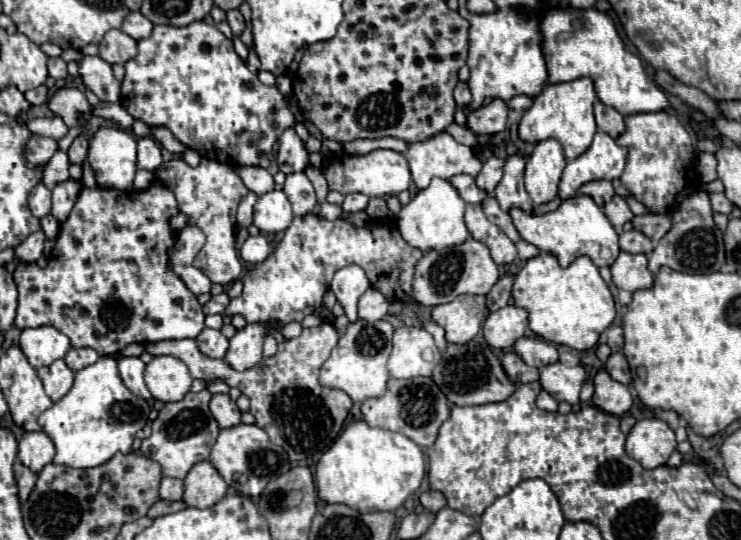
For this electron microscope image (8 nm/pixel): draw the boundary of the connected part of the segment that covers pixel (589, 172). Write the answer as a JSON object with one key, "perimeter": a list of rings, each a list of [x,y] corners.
{"perimeter":[[[596,132],[590,148],[566,164],[558,190],[560,200],[576,196],[578,188],[586,182],[620,178],[626,166],[626,156],[628,152],[624,146],[618,146],[606,132]]]}

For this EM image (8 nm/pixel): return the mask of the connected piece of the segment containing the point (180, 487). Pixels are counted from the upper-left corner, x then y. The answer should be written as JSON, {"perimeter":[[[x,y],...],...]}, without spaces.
{"perimeter":[[[162,478],[162,484],[160,484],[160,498],[162,500],[182,500],[182,494],[184,494],[184,480],[178,480],[178,478]]]}

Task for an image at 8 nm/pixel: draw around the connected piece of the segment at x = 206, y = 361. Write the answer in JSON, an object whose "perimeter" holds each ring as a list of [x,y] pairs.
{"perimeter":[[[324,320],[316,328],[304,328],[298,338],[290,338],[278,344],[278,352],[272,358],[262,358],[254,368],[246,372],[238,372],[230,368],[224,360],[208,358],[206,354],[198,352],[196,340],[164,340],[146,344],[146,352],[152,356],[176,356],[188,368],[192,378],[202,378],[204,382],[210,380],[224,380],[230,388],[238,388],[244,396],[250,398],[250,412],[256,418],[256,426],[264,428],[270,440],[284,448],[292,462],[308,460],[316,452],[326,452],[340,434],[340,428],[352,408],[352,400],[342,390],[324,388],[318,382],[318,372],[326,358],[330,356],[332,348],[338,344],[340,332],[334,328],[332,322]]]}

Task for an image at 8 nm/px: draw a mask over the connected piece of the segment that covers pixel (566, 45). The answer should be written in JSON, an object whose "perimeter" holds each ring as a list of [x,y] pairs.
{"perimeter":[[[552,8],[542,14],[542,50],[548,64],[548,82],[568,82],[576,78],[592,78],[598,98],[622,112],[622,116],[640,112],[668,110],[670,102],[662,88],[658,88],[646,74],[642,60],[626,50],[612,18],[596,8],[574,10],[574,8]]]}

